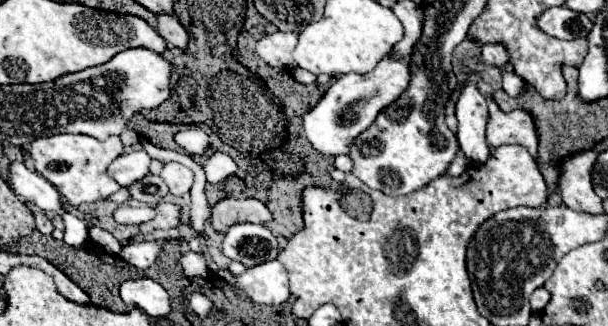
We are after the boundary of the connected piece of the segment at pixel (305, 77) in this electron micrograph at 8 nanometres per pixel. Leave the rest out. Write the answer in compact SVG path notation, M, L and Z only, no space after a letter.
M299 67L291 69L291 75L298 83L308 85L316 82L317 76Z

